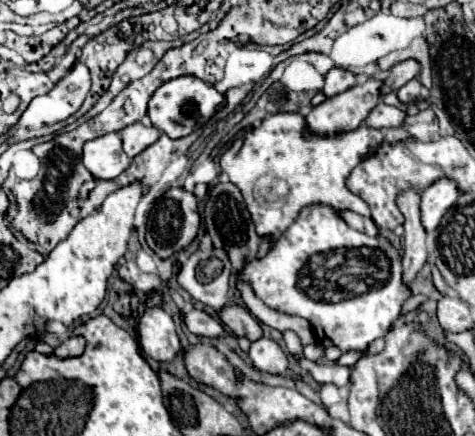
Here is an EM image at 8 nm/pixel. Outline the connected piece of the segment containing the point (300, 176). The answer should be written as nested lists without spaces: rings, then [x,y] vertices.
[[[274,113],[262,121],[260,127],[252,129],[244,137],[236,139],[230,149],[220,157],[222,173],[228,175],[228,179],[242,191],[246,207],[252,215],[252,221],[256,225],[256,233],[268,235],[272,243],[296,221],[298,213],[306,205],[330,205],[334,209],[352,209],[363,216],[370,217],[370,207],[357,195],[348,190],[346,177],[348,173],[368,155],[376,153],[382,145],[384,137],[380,129],[370,129],[366,123],[352,131],[338,131],[334,135],[320,135],[320,133],[308,133],[306,131],[306,119],[296,113]]]

